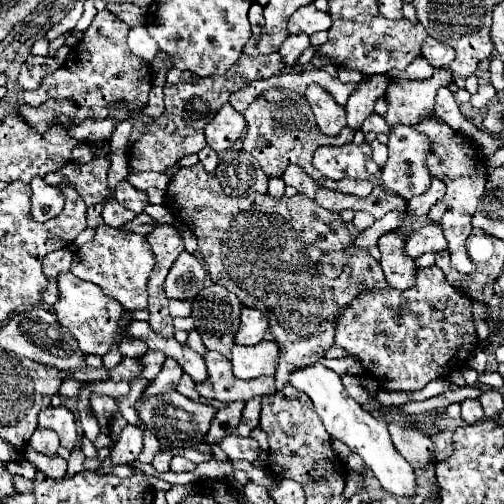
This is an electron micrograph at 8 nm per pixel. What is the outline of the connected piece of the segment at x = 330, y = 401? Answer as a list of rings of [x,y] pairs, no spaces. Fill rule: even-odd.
[[[316,362],[316,364],[310,364],[306,368],[298,368],[290,374],[288,382],[304,392],[306,396],[310,396],[310,400],[314,402],[314,408],[318,412],[318,416],[322,418],[328,434],[340,442],[344,442],[352,452],[360,454],[364,464],[372,468],[376,480],[380,482],[380,486],[384,490],[388,490],[390,494],[394,496],[402,496],[406,500],[414,498],[416,496],[416,476],[414,476],[414,470],[412,466],[398,454],[398,450],[394,448],[392,440],[390,440],[390,434],[388,434],[388,428],[386,428],[386,422],[382,418],[376,418],[372,416],[370,412],[362,410],[346,392],[340,376],[326,368],[324,364]]]

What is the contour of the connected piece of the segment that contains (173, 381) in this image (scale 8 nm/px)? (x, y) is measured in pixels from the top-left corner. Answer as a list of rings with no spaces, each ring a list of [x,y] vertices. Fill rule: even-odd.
[[[166,358],[160,374],[146,388],[144,396],[156,396],[156,394],[164,394],[168,390],[174,390],[180,376],[182,376],[182,366],[178,366],[178,362],[174,358]]]

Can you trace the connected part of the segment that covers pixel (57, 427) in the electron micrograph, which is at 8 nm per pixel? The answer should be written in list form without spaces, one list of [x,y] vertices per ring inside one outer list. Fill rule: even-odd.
[[[50,406],[38,414],[40,428],[50,428],[60,436],[60,446],[72,450],[76,444],[76,418],[66,406]]]

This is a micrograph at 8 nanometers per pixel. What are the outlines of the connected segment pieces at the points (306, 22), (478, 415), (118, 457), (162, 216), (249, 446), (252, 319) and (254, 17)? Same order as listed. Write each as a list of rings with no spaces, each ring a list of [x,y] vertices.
[[[314,4],[298,8],[290,20],[288,20],[288,32],[290,34],[314,34],[318,30],[328,30],[330,28],[330,16],[326,12],[320,12],[314,8]]]
[[[464,400],[462,402],[462,420],[466,424],[480,422],[484,418],[484,410],[480,406],[480,400]]]
[[[126,426],[126,428],[122,430],[118,442],[116,442],[114,448],[110,450],[110,456],[108,456],[110,462],[112,462],[114,466],[118,466],[118,464],[128,464],[128,462],[136,460],[138,452],[142,450],[142,440],[144,440],[142,436],[144,436],[144,432],[142,432],[140,428],[136,428],[136,426]]]
[[[150,204],[144,212],[146,212],[154,222],[158,222],[158,224],[174,224],[172,214],[170,214],[164,206],[154,206],[154,204]]]
[[[230,434],[224,440],[220,440],[220,448],[228,454],[230,460],[246,460],[246,462],[256,462],[260,454],[260,446],[254,438],[244,438]]]
[[[242,308],[240,328],[234,336],[234,342],[242,344],[242,346],[254,346],[264,338],[266,328],[268,328],[268,320],[262,312],[258,312],[254,308]]]
[[[252,3],[248,11],[248,19],[251,25],[252,37],[259,40],[261,36],[262,26],[264,26],[264,16],[262,16],[262,5]]]

